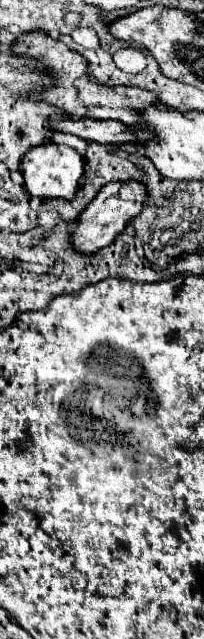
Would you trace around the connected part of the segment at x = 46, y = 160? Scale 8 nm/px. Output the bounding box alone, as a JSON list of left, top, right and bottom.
[21,143,83,199]

